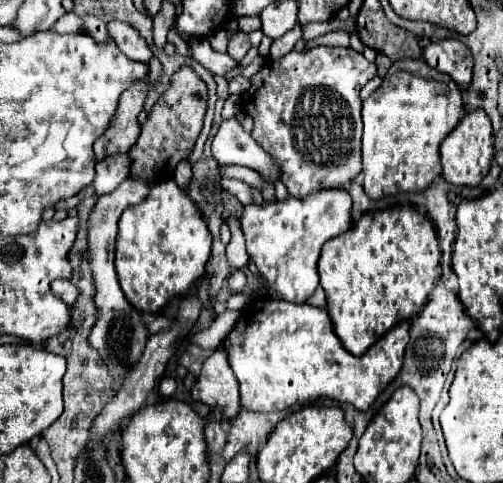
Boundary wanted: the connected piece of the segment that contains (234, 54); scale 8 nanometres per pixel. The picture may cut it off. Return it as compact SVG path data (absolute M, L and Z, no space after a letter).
M238 34L238 36L232 36L232 38L230 38L228 56L230 56L232 60L236 60L236 64L242 62L242 58L246 56L248 50L250 50L250 42L248 42L246 34Z

